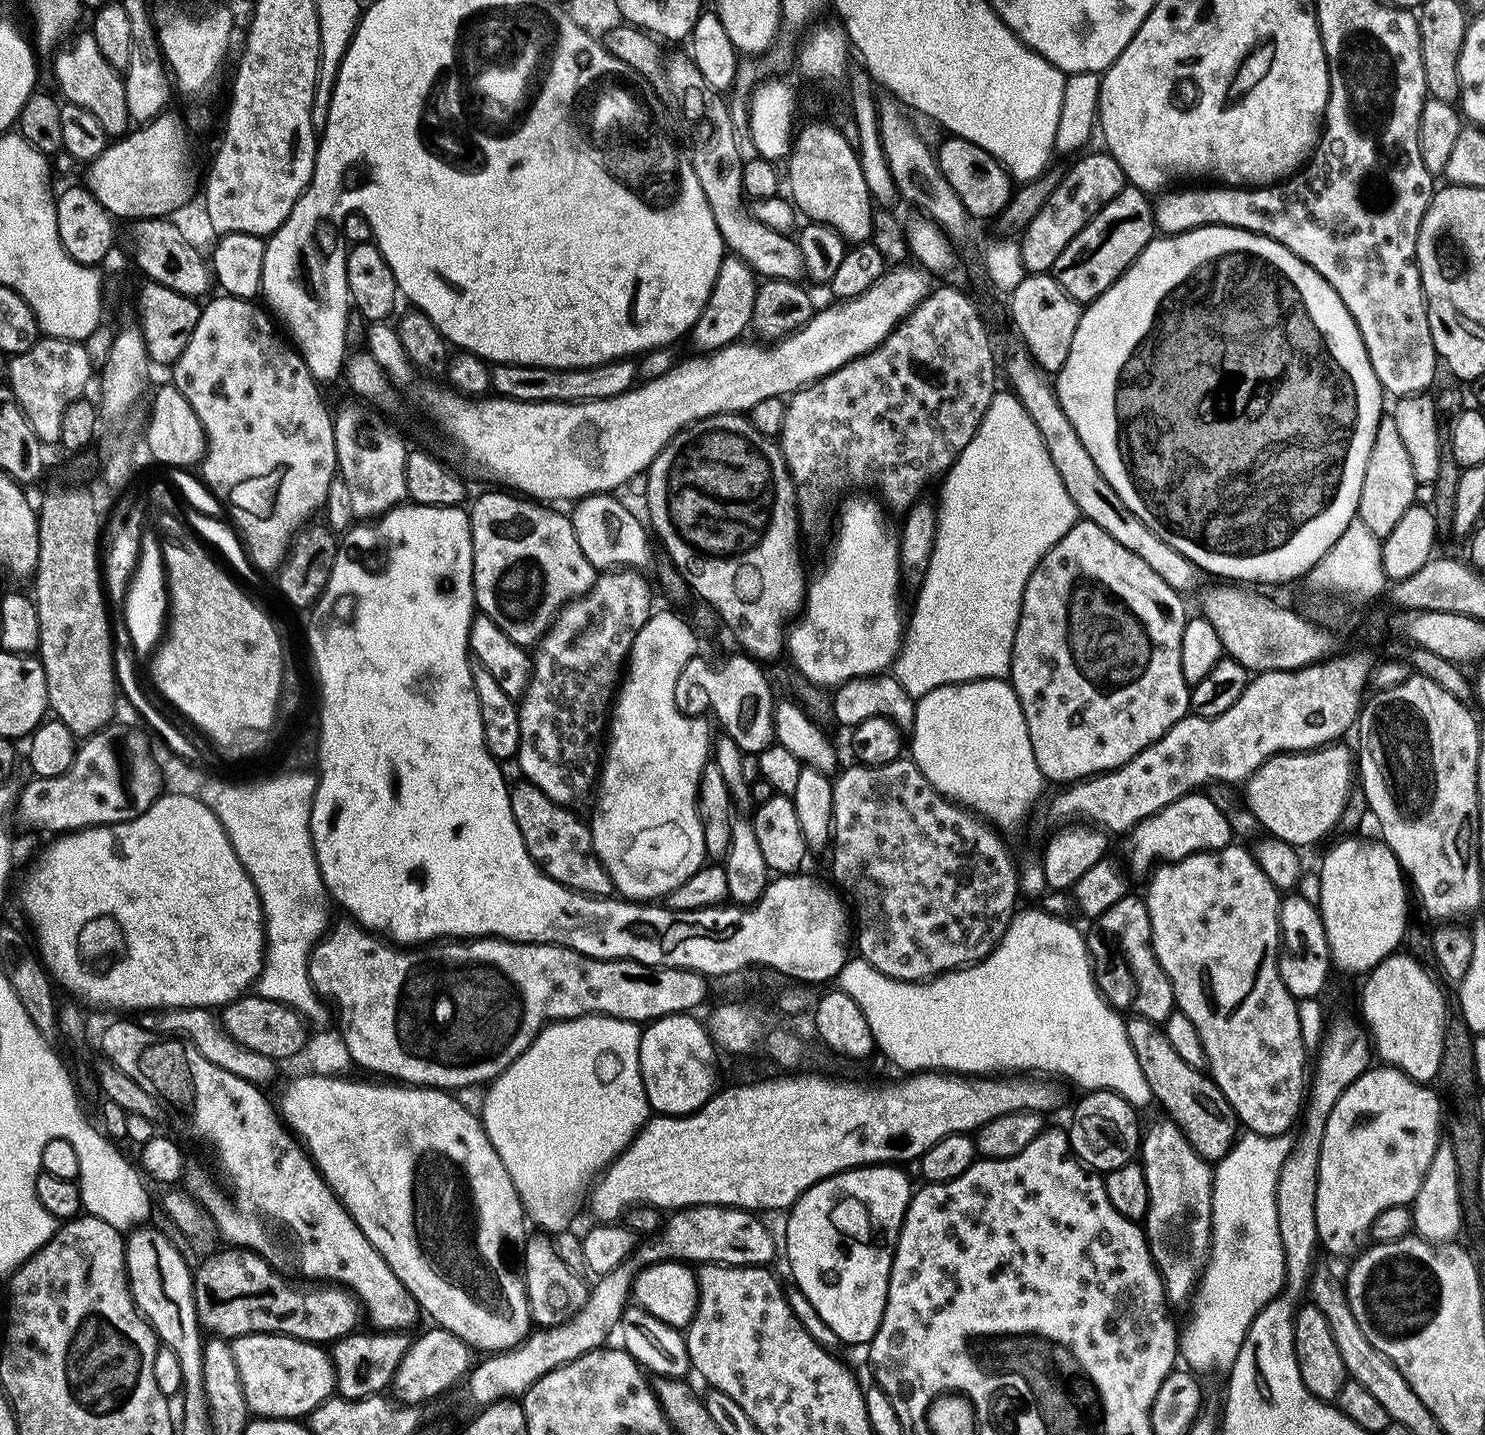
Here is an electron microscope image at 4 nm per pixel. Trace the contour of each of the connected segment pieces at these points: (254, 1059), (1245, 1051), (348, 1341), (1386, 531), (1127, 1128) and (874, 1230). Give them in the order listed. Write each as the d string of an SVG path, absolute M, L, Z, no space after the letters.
M174 1008L161 1011L159 1016L158 1028L161 1033L183 1040L185 1044L191 1044L194 1050L198 1050L198 1054L202 1054L202 1058L206 1058L206 1062L214 1062L218 1070L226 1070L226 1074L234 1074L234 1078L242 1078L257 1086L275 1082L277 1061L266 1058L262 1054L254 1054L254 1050L246 1050L246 1046L234 1042L230 1034L224 1032L221 1021L217 1017L216 1020L212 1017L215 1015L209 1009Z
M1239 846L1225 848L1223 852L1200 852L1197 856L1179 860L1176 864L1157 867L1151 880L1152 885L1148 888L1146 899L1150 910L1150 922L1152 923L1154 954L1162 966L1162 970L1166 970L1166 974L1174 986L1177 1009L1184 1012L1186 1018L1190 1018L1190 1022L1194 1022L1194 1026L1198 1030L1198 1038L1202 1038L1202 1046L1206 1050L1206 1058L1208 1059L1207 1071L1210 1073L1212 1081L1220 1087L1226 1102L1236 1112L1237 1120L1249 1133L1257 1136L1288 1136L1291 1133L1291 1128L1297 1127L1302 1116L1302 1109L1306 1104L1306 1081L1310 1076L1310 1053L1303 1045L1297 1000L1290 994L1290 990L1286 990L1286 982L1282 982L1282 974L1280 973L1282 893L1274 886L1274 882L1263 873L1253 853L1248 848L1246 850L1239 848Z
M402 1332L372 1334L376 1336L360 1335L353 1334L344 1340L337 1340L330 1348L332 1364L336 1368L336 1391L345 1400L364 1400L387 1393L392 1387L392 1380L398 1374L398 1366L402 1366L402 1360L406 1358L410 1347L409 1337Z
M1385 419L1380 425L1374 450L1368 459L1358 513L1359 523L1366 525L1375 536L1387 538L1398 526L1398 522L1402 522L1402 518L1406 518L1408 511L1417 503L1416 488L1418 489L1418 481L1414 474L1414 462L1410 462L1406 442L1402 442L1402 434L1398 434L1395 419Z
M1089 1091L1085 1100L1072 1116L1072 1128L1067 1129L1068 1140L1076 1159L1087 1164L1093 1172L1107 1174L1122 1170L1122 1166L1133 1163L1142 1152L1141 1113L1126 1098L1108 1091Z
M873 1166L832 1176L809 1190L791 1208L787 1217L791 1279L800 1287L802 1294L810 1298L810 1306L818 1310L822 1322L826 1322L826 1326L838 1334L841 1345L871 1345L882 1327L888 1305L890 1274L892 1265L896 1263L896 1247L914 1195L912 1180L904 1171L900 1166Z

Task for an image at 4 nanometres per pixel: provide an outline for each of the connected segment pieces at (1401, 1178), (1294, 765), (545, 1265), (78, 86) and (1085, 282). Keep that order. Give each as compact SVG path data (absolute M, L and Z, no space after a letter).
M1379 1067L1359 1076L1346 1094L1338 1098L1338 1106L1334 1106L1334 1114L1330 1114L1330 1126L1326 1126L1326 1138L1322 1142L1316 1213L1320 1244L1323 1251L1325 1248L1332 1256L1359 1256L1369 1247L1370 1233L1378 1214L1415 1201L1430 1164L1434 1162L1434 1154L1438 1154L1446 1128L1446 1108L1439 1091L1411 1080L1396 1068Z
M1344 742L1317 748L1316 751L1290 752L1265 762L1252 774L1246 784L1246 807L1258 818L1269 837L1288 843L1297 850L1304 850L1311 844L1322 843L1338 824L1341 825L1350 806L1348 795L1352 792L1352 780L1354 784L1354 752L1353 749L1351 752Z
M539 1234L524 1248L522 1279L528 1291L528 1305L532 1311L533 1325L545 1328L560 1328L570 1322L588 1305L589 1281L584 1281L551 1244L549 1237Z
M90 38L62 51L54 62L54 76L69 103L93 114L105 137L121 138L130 132L132 119L127 108L127 90L121 73L109 64Z
M1125 187L1077 234L1074 242L1066 246L1054 269L1056 280L1072 300L1077 300L1081 306L1091 306L1127 274L1132 263L1157 236L1153 201L1140 189Z

